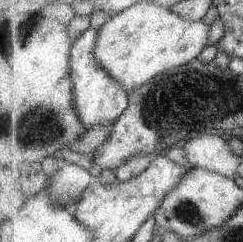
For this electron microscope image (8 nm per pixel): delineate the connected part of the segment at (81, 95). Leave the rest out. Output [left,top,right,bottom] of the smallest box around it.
[70,27,129,130]

